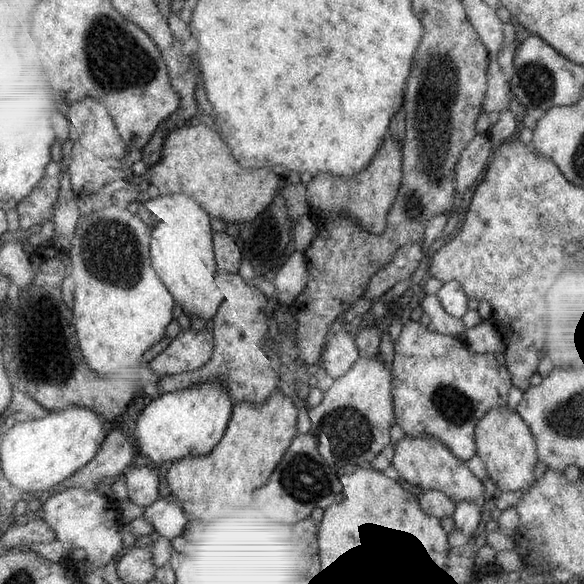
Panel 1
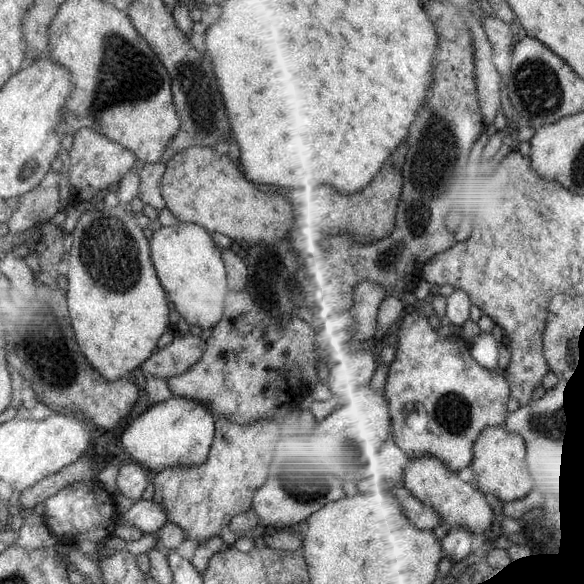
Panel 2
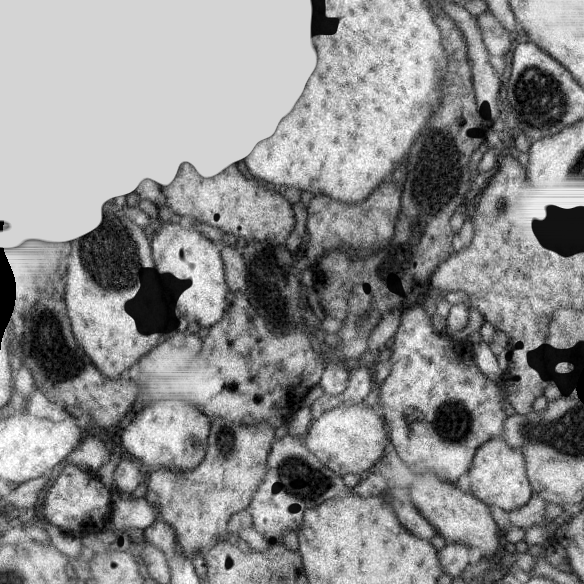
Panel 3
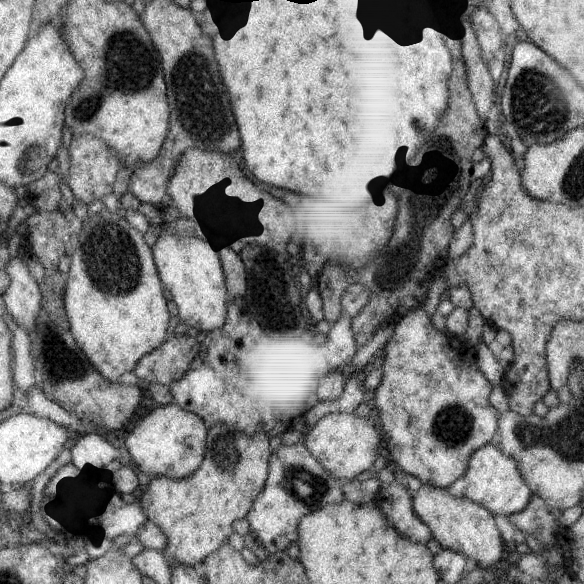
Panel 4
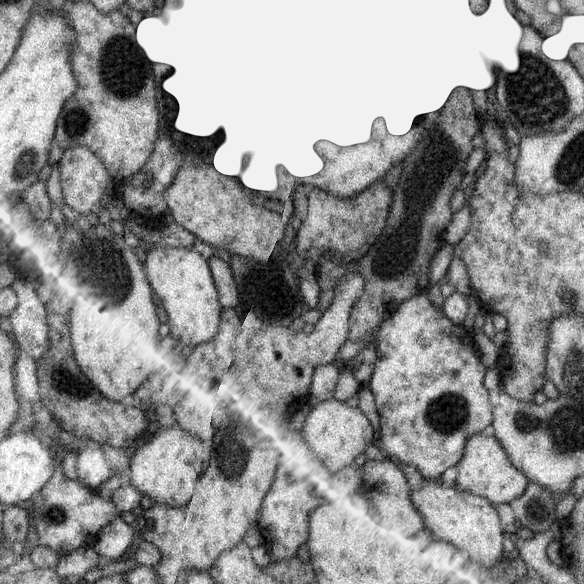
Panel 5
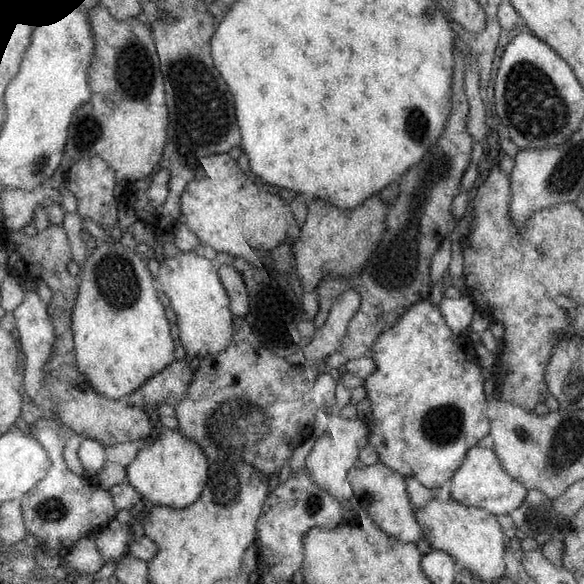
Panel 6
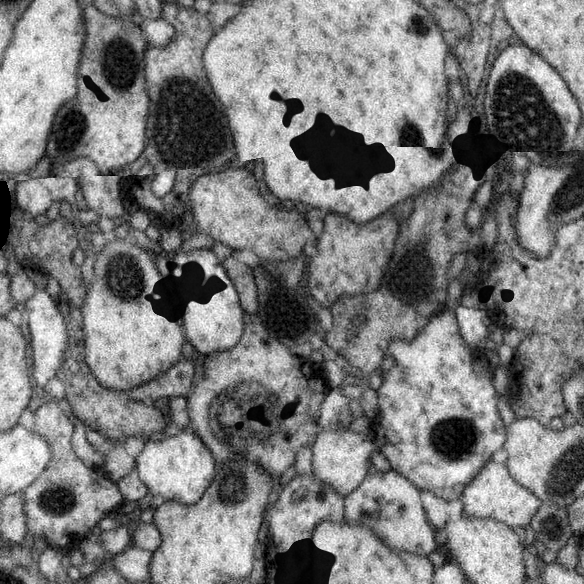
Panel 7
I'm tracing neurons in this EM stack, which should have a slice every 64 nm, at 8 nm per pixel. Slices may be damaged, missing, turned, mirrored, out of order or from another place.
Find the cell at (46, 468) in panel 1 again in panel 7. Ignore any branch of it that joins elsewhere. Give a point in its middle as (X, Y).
(9, 462)

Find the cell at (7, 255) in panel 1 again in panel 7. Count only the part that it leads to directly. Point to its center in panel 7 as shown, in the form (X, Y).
(48, 330)

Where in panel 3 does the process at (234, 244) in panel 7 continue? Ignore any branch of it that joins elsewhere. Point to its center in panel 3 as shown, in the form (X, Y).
(200, 183)

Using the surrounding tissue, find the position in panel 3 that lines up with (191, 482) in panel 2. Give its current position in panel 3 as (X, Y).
(189, 476)

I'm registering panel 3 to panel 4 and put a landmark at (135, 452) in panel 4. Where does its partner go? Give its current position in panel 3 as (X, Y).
(135, 452)

